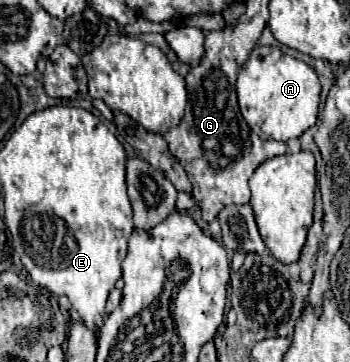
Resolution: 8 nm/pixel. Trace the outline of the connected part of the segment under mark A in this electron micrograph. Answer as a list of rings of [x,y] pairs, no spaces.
[[[254,47],[248,63],[240,69],[236,93],[242,117],[260,139],[288,141],[316,125],[320,105],[318,75],[310,65],[282,53],[278,47]]]

